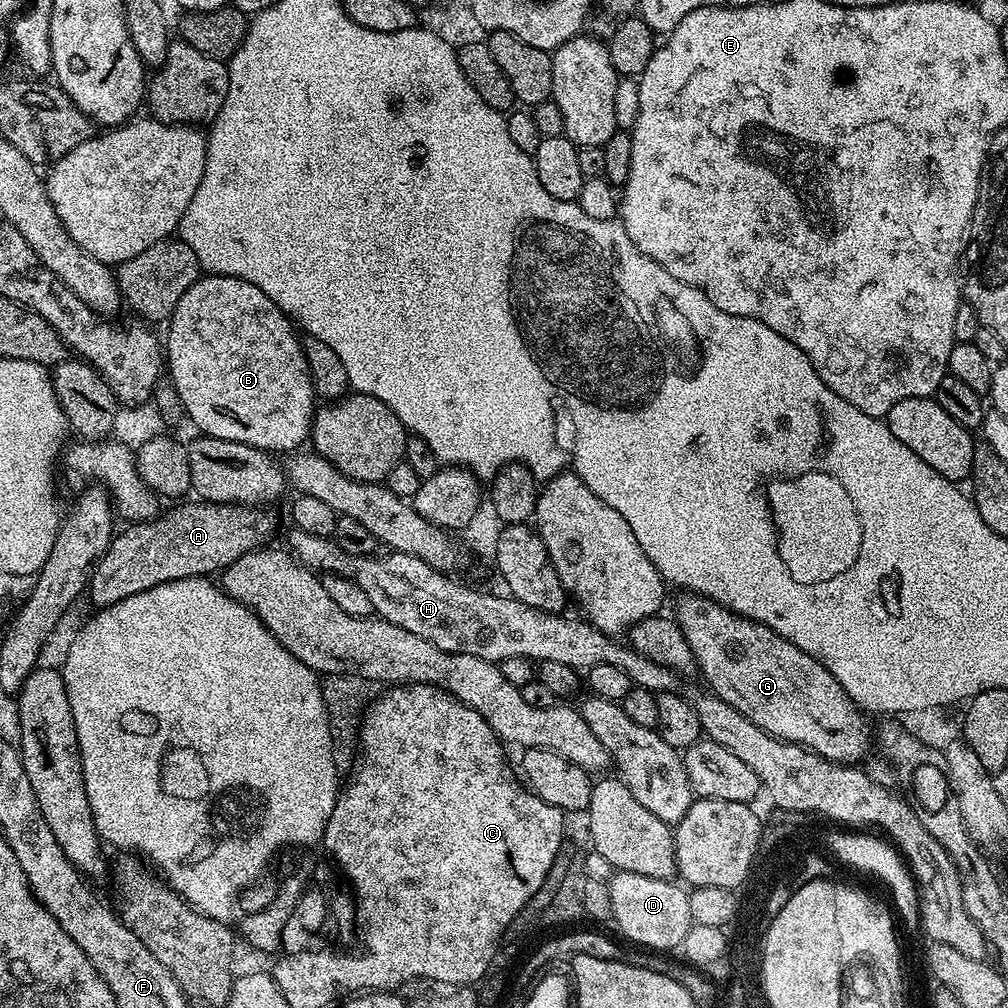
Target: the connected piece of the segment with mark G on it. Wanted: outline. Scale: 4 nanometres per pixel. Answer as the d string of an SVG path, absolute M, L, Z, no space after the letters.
M684 594L681 597L676 604L674 619L680 626L682 640L688 645L691 659L694 664L696 660L705 682L712 687L709 688L711 695L734 706L734 710L750 718L750 722L766 730L766 734L777 736L791 744L802 744L814 754L832 760L835 764L852 766L869 755L868 740L870 744L874 736L873 729L868 729L869 717L856 707L846 690L842 690L838 678L834 678L834 674L830 674L830 670L826 670L822 662L810 658L806 650L798 650L794 642L770 630L770 626L740 616L714 602L709 596Z

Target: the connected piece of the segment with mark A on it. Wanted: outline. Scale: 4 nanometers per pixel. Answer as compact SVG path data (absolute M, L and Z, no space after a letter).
M195 502L184 504L173 512L165 511L147 522L132 522L125 532L117 531L113 535L110 546L104 551L104 557L96 564L92 577L88 580L87 599L96 603L97 609L108 608L111 604L122 602L134 594L142 594L142 590L150 590L154 586L162 586L166 582L174 582L191 576L207 577L208 572L223 573L242 554L254 552L265 547L268 540L276 532L276 520L269 509L264 506L249 506L247 504L210 504Z

